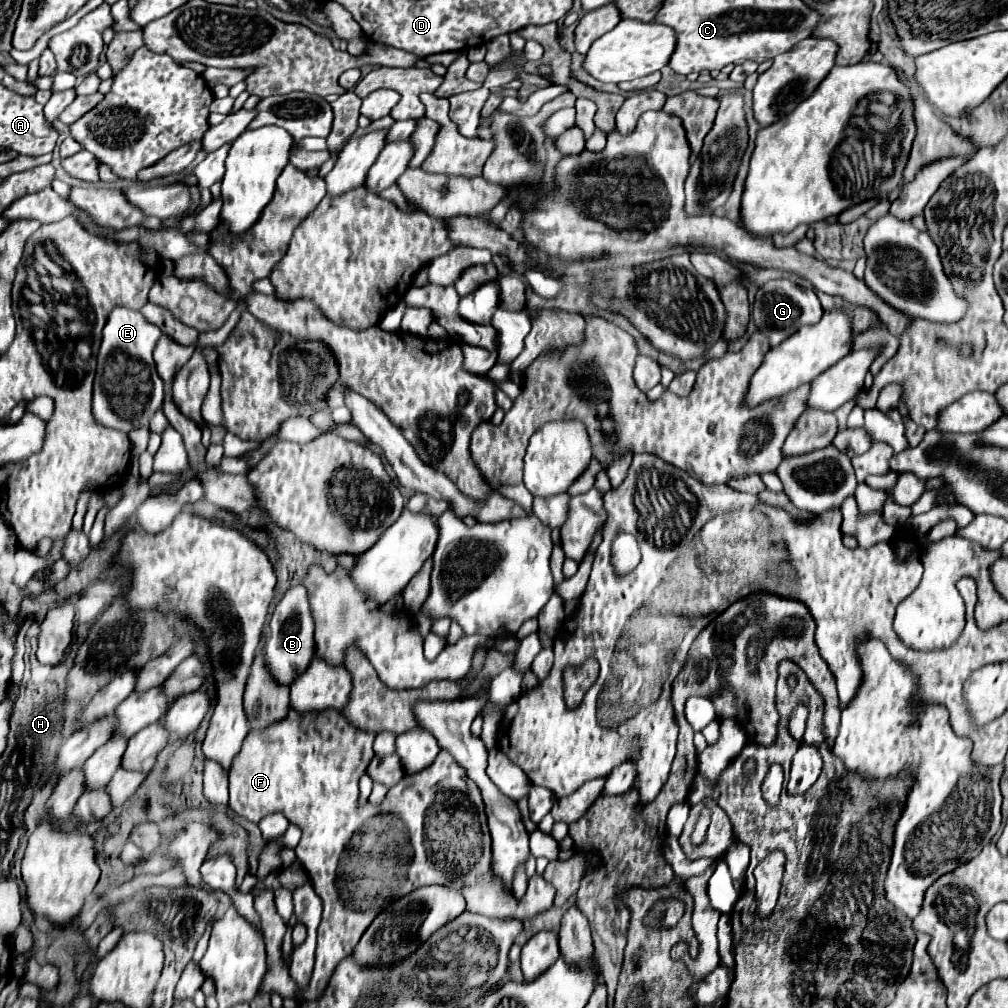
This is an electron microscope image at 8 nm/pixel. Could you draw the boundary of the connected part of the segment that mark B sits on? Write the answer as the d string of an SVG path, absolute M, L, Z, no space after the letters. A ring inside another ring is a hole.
M302 585L288 589L282 601L276 605L270 619L270 635L266 639L264 655L274 681L286 687L290 687L308 669L314 655L314 621L308 607L308 595Z

